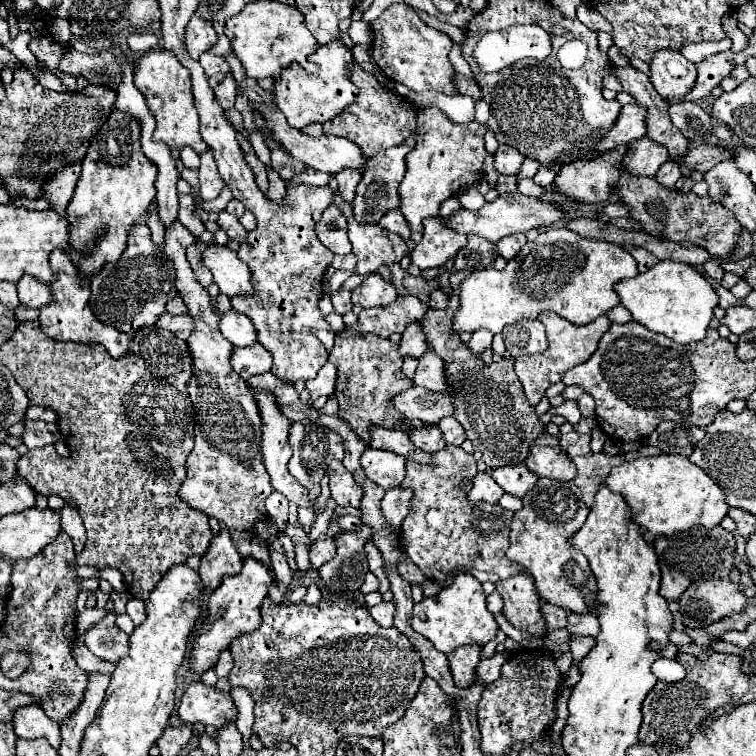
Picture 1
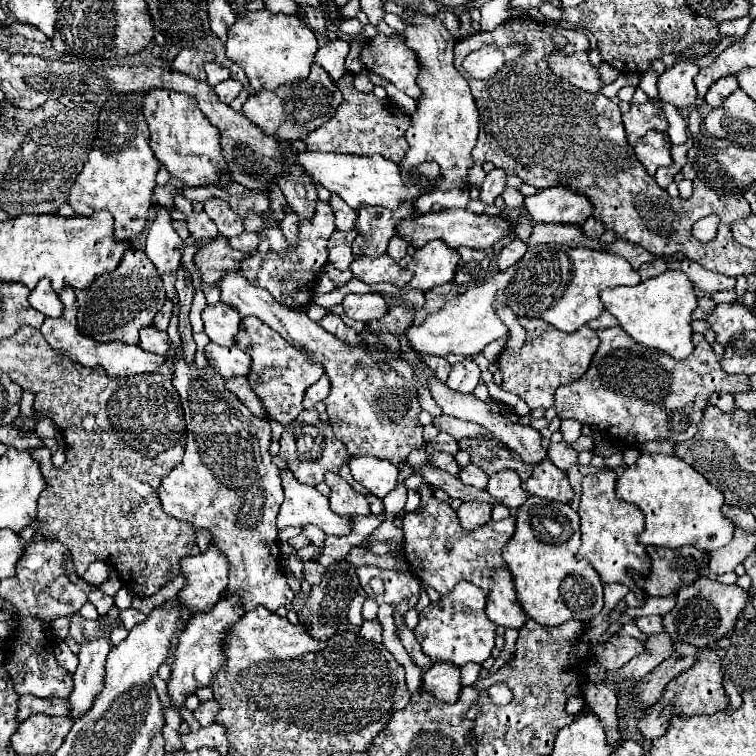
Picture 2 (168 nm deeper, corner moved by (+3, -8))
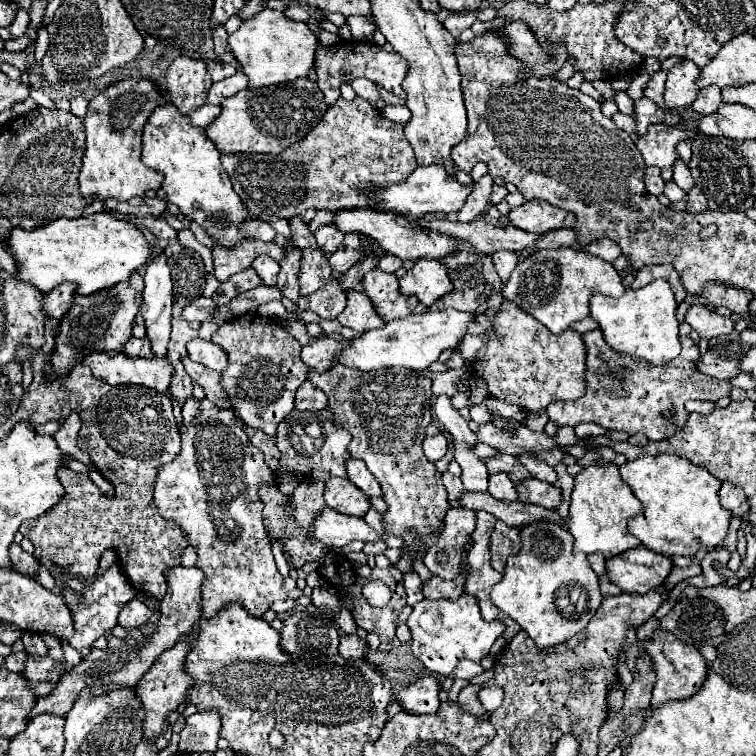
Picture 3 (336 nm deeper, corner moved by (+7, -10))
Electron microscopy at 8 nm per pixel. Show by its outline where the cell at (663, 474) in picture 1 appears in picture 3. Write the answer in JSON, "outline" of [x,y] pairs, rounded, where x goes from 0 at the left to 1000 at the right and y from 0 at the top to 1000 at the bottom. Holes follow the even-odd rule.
{"outline":[[[876,599],[831,610],[820,618],[820,628],[849,665],[849,679],[831,689],[831,702],[852,724],[884,737],[915,737],[926,724],[955,721],[968,679],[952,668],[950,647],[955,636],[937,620],[913,612],[907,604]]]}

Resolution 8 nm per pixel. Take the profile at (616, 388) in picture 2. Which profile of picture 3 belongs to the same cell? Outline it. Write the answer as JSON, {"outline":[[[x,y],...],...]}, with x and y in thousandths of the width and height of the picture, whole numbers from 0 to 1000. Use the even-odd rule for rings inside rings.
{"outline":[[[794,435],[772,440],[770,451],[775,456],[775,522],[762,530],[733,530],[725,536],[722,546],[738,562],[762,565],[770,557],[783,557],[802,567],[828,570],[833,575],[852,573],[860,583],[876,583],[907,560],[910,544],[905,541],[905,533],[910,528],[950,530],[966,520],[963,504],[947,504],[921,491],[926,464],[913,446],[899,446],[899,470],[889,475],[889,480],[873,485],[810,464],[796,448]]]}

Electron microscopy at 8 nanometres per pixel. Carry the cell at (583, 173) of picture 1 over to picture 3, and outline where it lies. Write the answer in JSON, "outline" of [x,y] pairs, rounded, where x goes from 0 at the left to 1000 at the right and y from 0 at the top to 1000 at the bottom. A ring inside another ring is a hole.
{"outline":[[[696,266],[690,274],[683,274],[672,282],[672,295],[690,306],[720,311],[720,306],[759,300],[762,287],[746,276],[728,274],[717,266]]]}

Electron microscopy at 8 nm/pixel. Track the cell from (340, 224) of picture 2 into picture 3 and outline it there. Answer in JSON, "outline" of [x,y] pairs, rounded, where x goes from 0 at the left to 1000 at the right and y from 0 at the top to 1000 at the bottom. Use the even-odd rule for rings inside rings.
{"outline":[[[442,298],[423,300],[418,308],[418,321],[423,321],[423,332],[429,332],[429,337],[434,340],[447,329],[452,316],[455,316],[455,308],[447,306]]]}

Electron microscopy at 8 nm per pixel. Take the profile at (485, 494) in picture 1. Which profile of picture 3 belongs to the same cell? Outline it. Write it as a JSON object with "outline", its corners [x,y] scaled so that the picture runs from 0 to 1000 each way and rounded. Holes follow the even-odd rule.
{"outline":[[[614,671],[593,673],[587,700],[582,702],[577,721],[571,721],[561,734],[561,747],[569,753],[571,761],[598,769],[603,766],[603,761],[611,758],[608,745],[614,721],[622,713],[627,697],[630,697],[627,676]]]}

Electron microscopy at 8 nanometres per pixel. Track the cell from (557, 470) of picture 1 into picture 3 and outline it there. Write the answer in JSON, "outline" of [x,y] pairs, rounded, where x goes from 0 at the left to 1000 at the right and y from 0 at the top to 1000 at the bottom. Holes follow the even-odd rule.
{"outline":[[[701,631],[690,639],[685,639],[683,649],[685,649],[685,660],[690,665],[717,668],[722,673],[735,673],[741,668],[741,644],[730,644],[722,636],[712,636],[712,634]]]}

